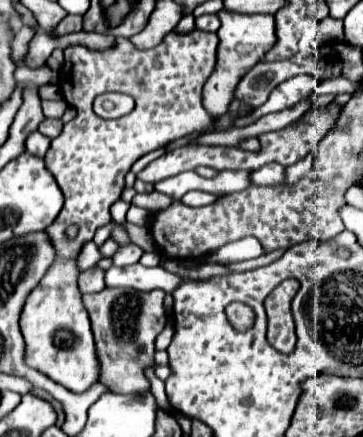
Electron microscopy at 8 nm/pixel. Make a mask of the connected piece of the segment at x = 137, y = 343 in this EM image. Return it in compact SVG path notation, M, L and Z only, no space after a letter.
M104 288L96 294L84 294L84 306L90 314L92 334L96 342L96 354L100 362L100 374L98 382L102 382L110 392L116 394L144 394L144 390L150 388L148 378L144 376L144 370L148 366L154 366L154 340L166 326L166 312L164 312L164 290L152 290L152 292L138 292L132 288Z

